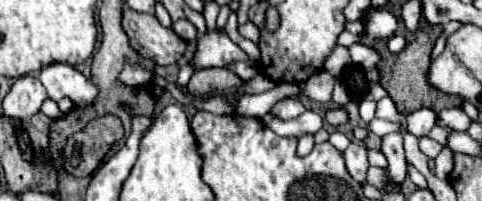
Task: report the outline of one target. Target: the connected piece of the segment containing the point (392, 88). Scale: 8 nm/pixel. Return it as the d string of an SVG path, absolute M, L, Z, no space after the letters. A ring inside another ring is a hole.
M421 18L419 28L415 32L411 32L401 22L401 34L405 36L407 44L405 44L405 50L399 52L399 54L387 52L385 50L385 40L379 40L377 44L371 44L375 48L379 48L379 52L381 52L381 60L377 64L379 74L381 74L381 86L387 90L387 94L395 102L397 110L401 114L409 114L409 112L415 112L419 108L431 108L433 112L441 112L443 108L461 108L463 100L459 96L441 94L439 90L429 86L429 82L427 82L427 70L429 70L429 64L431 64L431 50L433 50L435 40L441 34L441 26L431 26ZM383 52L385 52L385 58L383 58Z

